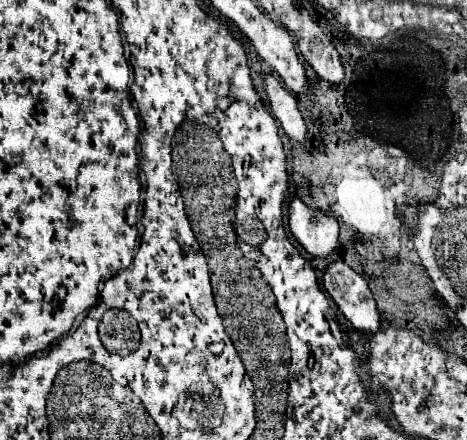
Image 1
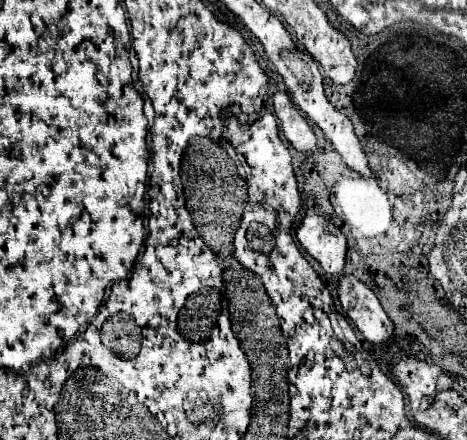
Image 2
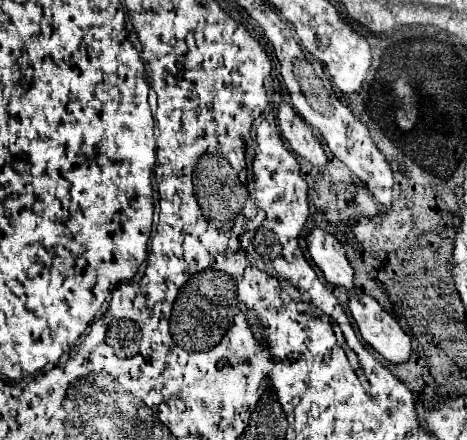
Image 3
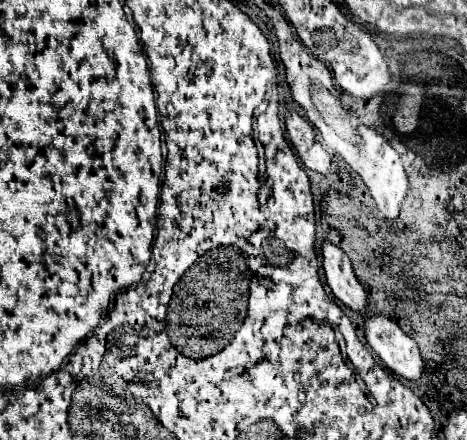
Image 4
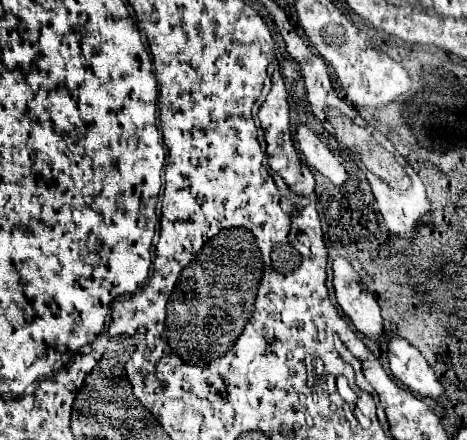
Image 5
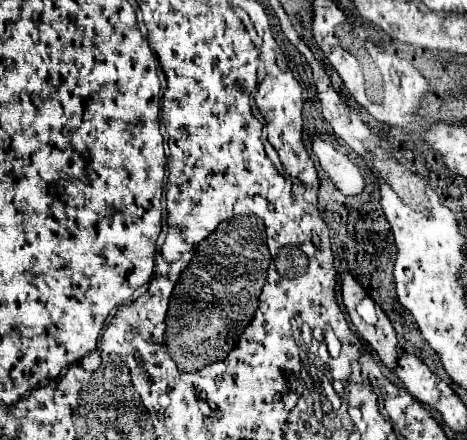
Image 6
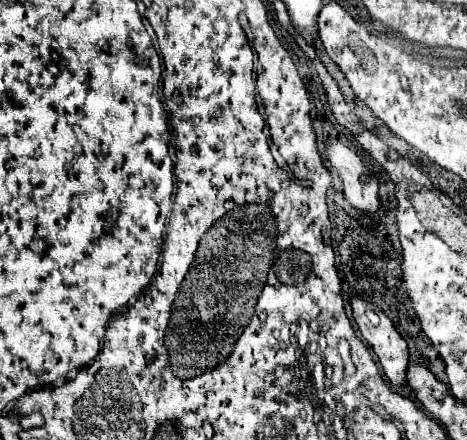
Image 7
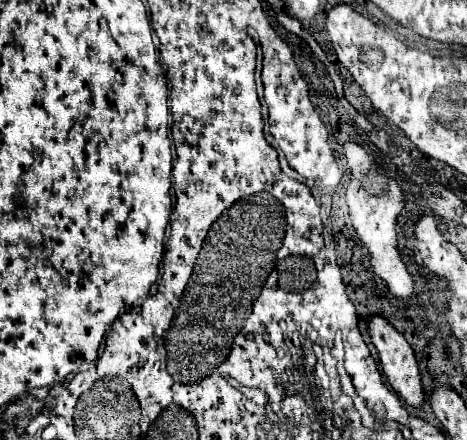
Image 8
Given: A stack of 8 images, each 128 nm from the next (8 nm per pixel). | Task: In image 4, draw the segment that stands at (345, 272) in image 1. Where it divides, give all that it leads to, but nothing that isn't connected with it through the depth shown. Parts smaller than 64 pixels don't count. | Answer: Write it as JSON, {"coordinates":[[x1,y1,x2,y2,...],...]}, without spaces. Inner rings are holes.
{"coordinates":[[370,316,364,324,366,340,380,356,386,368,406,380,420,380,424,374,424,362,420,358,418,344,400,330,400,326,386,316]]}

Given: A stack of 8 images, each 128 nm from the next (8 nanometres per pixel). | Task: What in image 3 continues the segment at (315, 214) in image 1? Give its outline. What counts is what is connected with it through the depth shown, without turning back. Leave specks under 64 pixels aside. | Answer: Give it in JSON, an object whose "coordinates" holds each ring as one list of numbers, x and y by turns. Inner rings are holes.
{"coordinates":[[314,228,308,238,308,252,316,266,324,272,328,284,344,288,348,292,354,290,354,270,348,262,344,246,328,232]]}

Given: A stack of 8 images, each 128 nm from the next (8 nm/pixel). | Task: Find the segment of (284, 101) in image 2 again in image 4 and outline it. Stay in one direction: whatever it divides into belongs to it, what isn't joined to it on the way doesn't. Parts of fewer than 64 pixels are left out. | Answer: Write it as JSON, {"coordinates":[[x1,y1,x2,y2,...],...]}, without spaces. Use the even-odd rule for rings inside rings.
{"coordinates":[[292,112,290,118,286,118,286,132,288,140,294,148,294,152,300,156,306,168,320,172,320,174,330,174,332,172,332,160,330,156,316,144,316,134,314,128,304,120,300,114]]}

